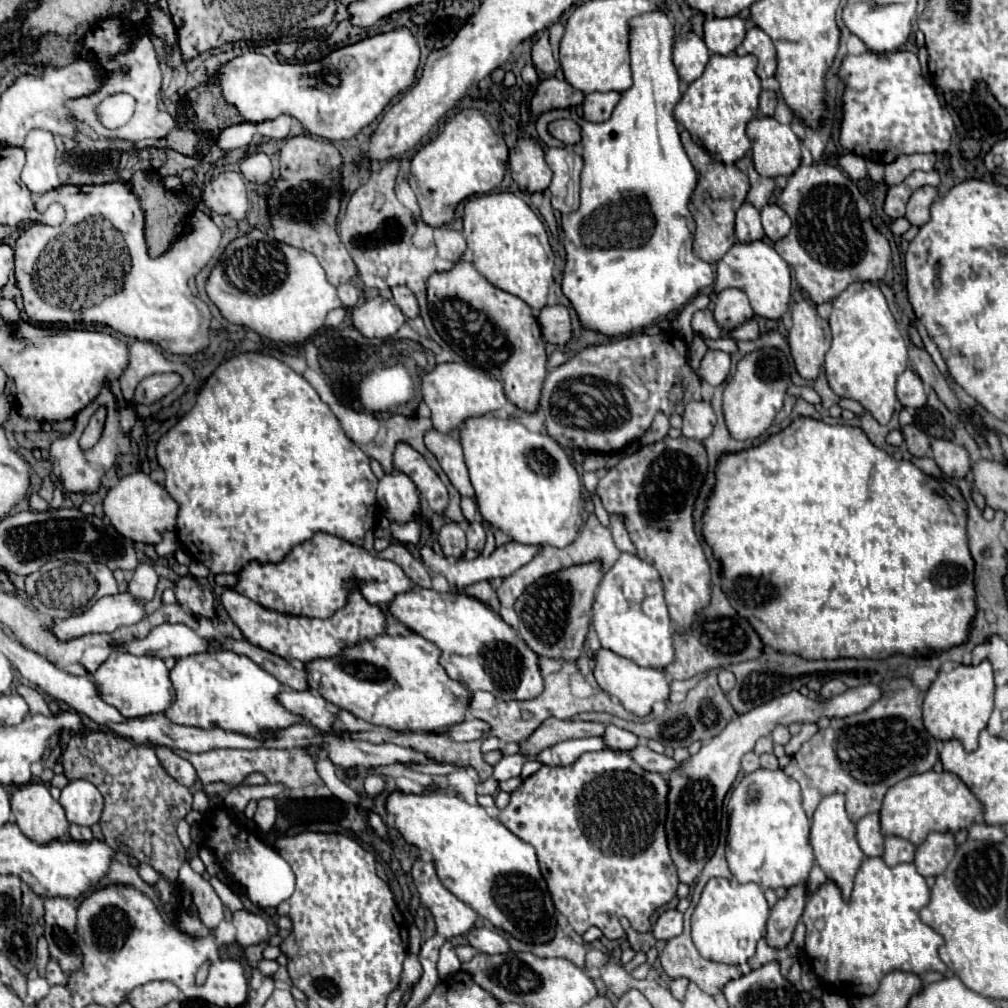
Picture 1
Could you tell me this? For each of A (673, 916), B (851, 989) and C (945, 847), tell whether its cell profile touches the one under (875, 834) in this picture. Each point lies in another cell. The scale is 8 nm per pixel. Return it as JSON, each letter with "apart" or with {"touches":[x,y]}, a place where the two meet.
{"A":"apart","B":{"touches":[873,857]},"C":"apart"}

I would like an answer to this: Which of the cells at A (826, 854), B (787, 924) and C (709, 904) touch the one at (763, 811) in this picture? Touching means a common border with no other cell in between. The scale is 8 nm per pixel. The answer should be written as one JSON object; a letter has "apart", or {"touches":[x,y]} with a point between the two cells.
{"A":{"touches":[809,843]},"B":{"touches":[796,885]},"C":{"touches":[754,883]}}

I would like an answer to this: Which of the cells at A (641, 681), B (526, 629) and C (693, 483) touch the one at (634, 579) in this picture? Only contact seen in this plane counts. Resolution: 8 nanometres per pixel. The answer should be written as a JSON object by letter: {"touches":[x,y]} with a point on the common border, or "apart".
{"A":{"touches":[622,656]},"B":{"touches":[593,598]},"C":{"touches":[662,587]}}

